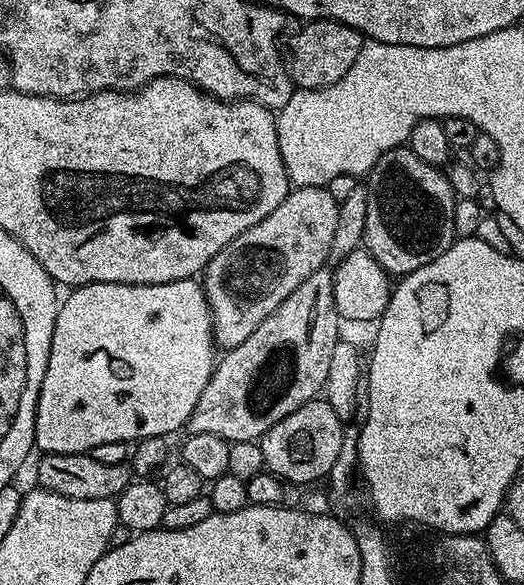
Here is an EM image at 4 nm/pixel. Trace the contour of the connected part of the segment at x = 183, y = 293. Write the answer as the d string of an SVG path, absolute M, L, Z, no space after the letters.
M196 278L180 279L179 281L171 281L170 283L160 283L159 285L131 285L130 283L88 283L85 287L78 287L70 290L69 295L60 300L57 316L55 317L55 329L51 337L51 353L49 354L49 364L47 365L47 373L43 373L43 385L39 389L39 401L37 402L37 412L35 413L35 433L33 441L38 452L47 455L84 455L92 453L99 445L107 445L107 441L119 441L120 443L132 444L139 439L147 437L155 437L163 435L172 436L172 431L177 431L186 426L191 417L191 413L195 409L195 405L199 405L199 397L203 393L203 389L207 385L207 381L213 376L213 368L215 366L215 344L213 342L213 315L209 312L209 303L205 300L204 286Z

